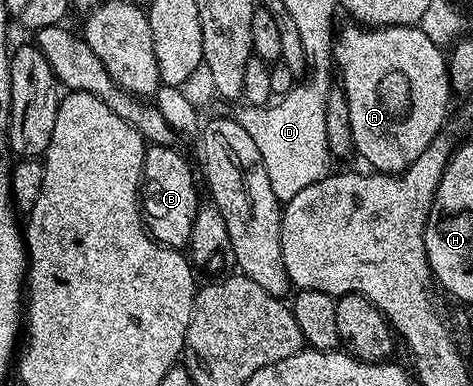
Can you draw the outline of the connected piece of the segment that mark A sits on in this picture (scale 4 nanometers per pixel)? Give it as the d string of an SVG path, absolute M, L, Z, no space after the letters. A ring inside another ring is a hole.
M349 25L336 32L333 45L333 62L336 74L341 74L339 86L345 93L347 109L351 113L351 133L353 145L358 156L362 155L370 163L372 170L377 173L400 173L406 171L414 161L431 145L431 141L438 134L425 131L425 127L405 127L401 135L397 135L397 75L389 79L389 75L381 75L381 71L397 71L397 67L441 67L442 61L447 59L446 52L438 43L431 41L427 33L420 26L412 27L374 27L366 29L361 25Z

